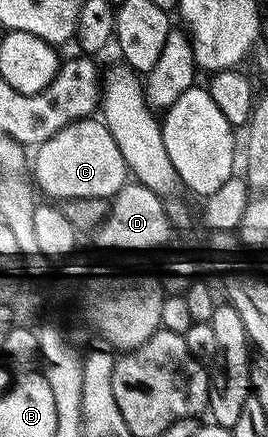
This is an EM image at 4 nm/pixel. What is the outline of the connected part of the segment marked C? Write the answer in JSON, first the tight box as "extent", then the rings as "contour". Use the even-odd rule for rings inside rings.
{"extent":[32,118,128,200],"contour":[[[101,118],[78,119],[69,123],[43,143],[32,155],[32,178],[37,190],[51,195],[51,200],[109,199],[113,200],[128,182],[128,168],[120,147]]]}

